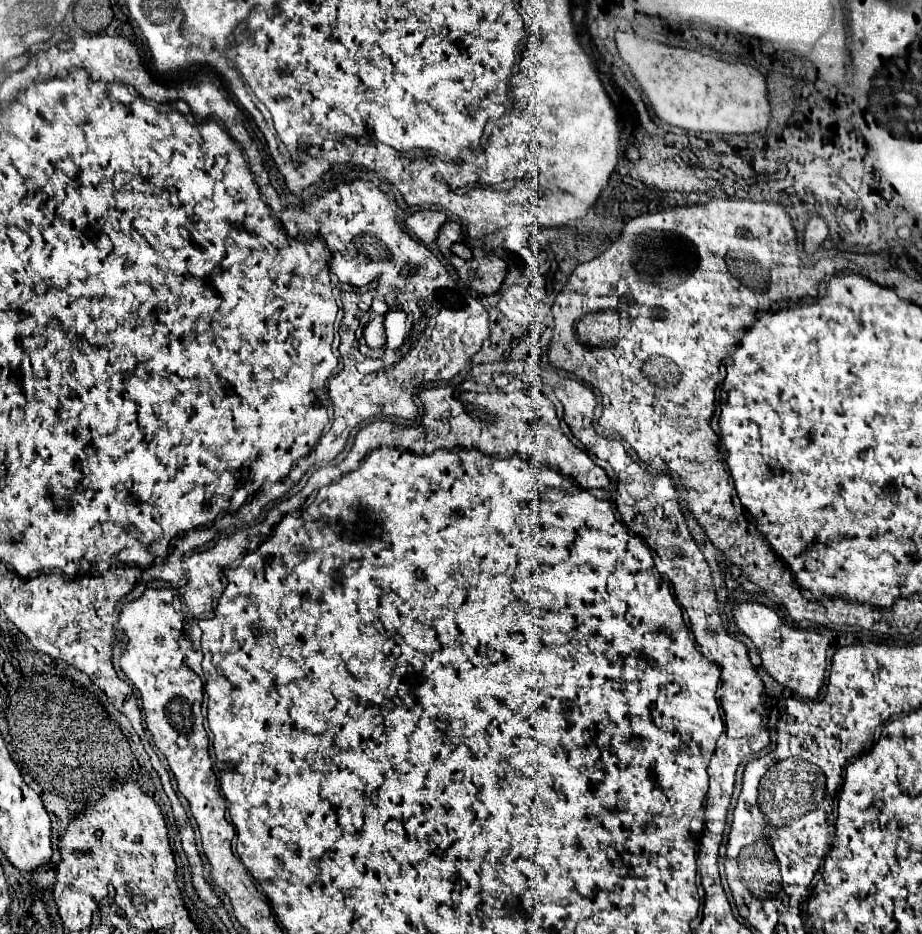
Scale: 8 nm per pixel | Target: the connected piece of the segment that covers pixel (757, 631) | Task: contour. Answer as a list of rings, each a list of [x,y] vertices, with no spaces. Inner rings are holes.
[[[746,602],[736,606],[734,622],[740,628],[740,632],[746,634],[756,644],[762,658],[762,666],[768,670],[768,674],[776,682],[792,688],[804,698],[818,696],[824,684],[824,672],[826,672],[826,650],[828,650],[826,636],[810,630],[788,628],[784,626],[774,610],[758,602]]]

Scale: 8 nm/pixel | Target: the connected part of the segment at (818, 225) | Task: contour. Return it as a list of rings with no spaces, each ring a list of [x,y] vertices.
[[[812,216],[806,224],[806,232],[804,232],[804,250],[808,254],[812,254],[824,240],[828,238],[828,226],[820,216]]]

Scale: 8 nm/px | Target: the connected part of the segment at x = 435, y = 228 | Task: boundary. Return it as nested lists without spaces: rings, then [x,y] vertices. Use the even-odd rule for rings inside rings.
[[[420,210],[406,218],[406,226],[426,244],[436,242],[440,228],[448,222],[448,216],[440,210]]]

